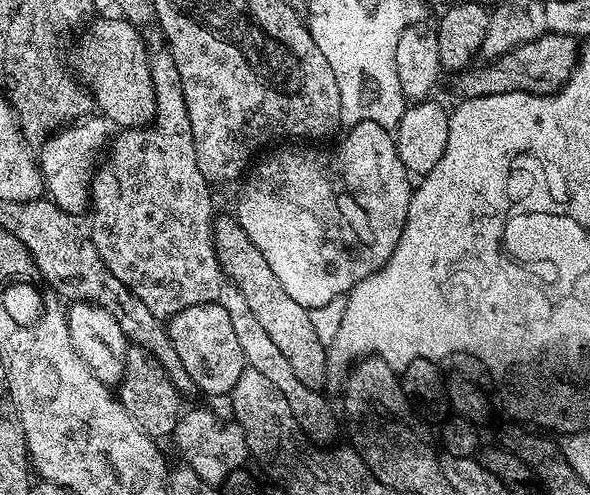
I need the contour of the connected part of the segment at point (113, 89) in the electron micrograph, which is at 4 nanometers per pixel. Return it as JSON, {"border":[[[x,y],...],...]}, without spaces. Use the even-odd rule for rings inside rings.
{"border":[[[111,16],[96,17],[82,31],[83,42],[75,46],[74,77],[87,87],[98,113],[108,122],[119,128],[126,127],[128,123],[146,126],[155,118],[155,93],[147,64],[149,48],[143,44],[139,35],[142,33],[126,18],[107,17]]]}

